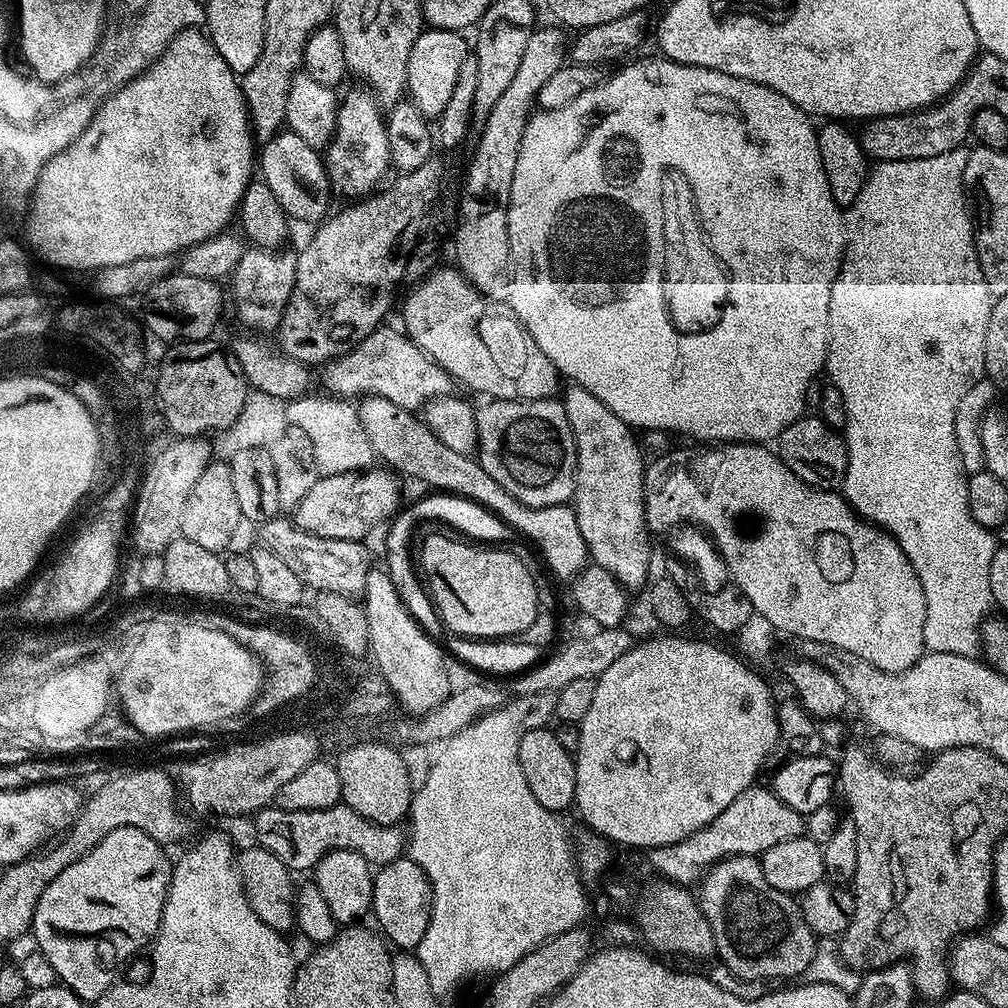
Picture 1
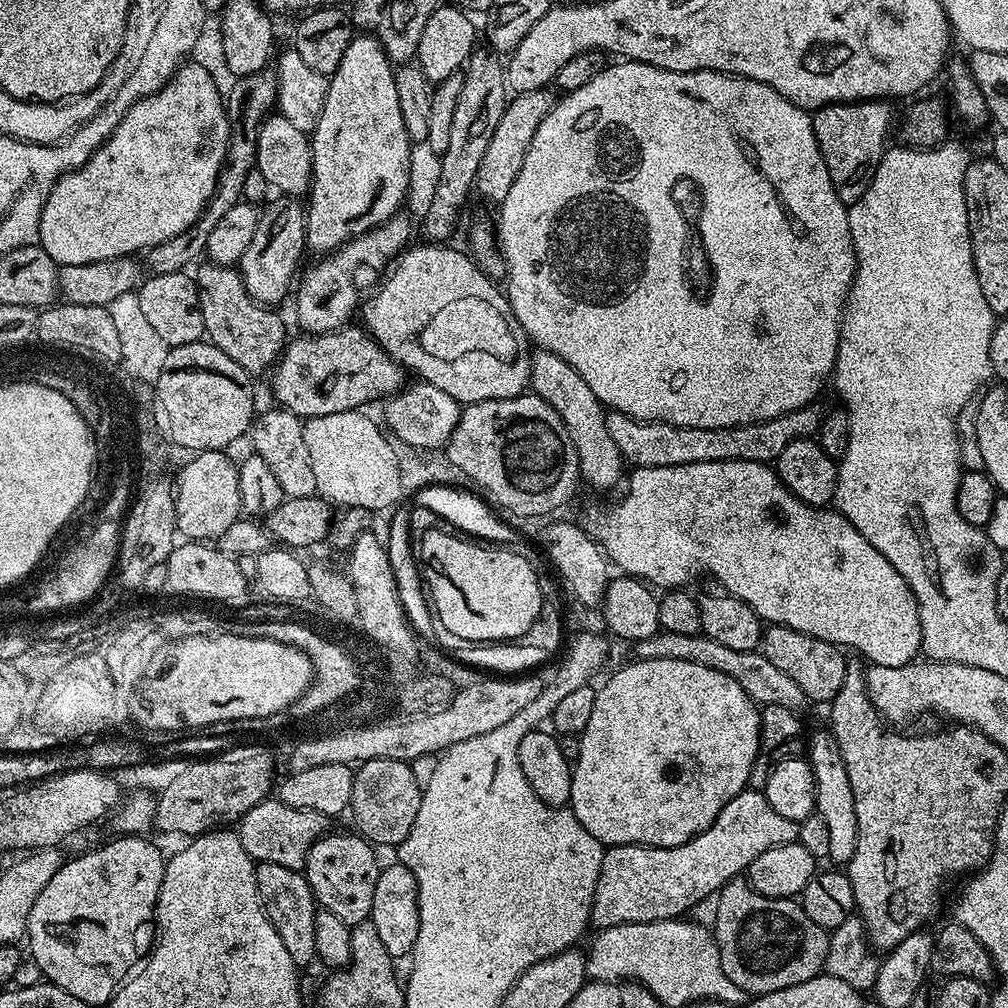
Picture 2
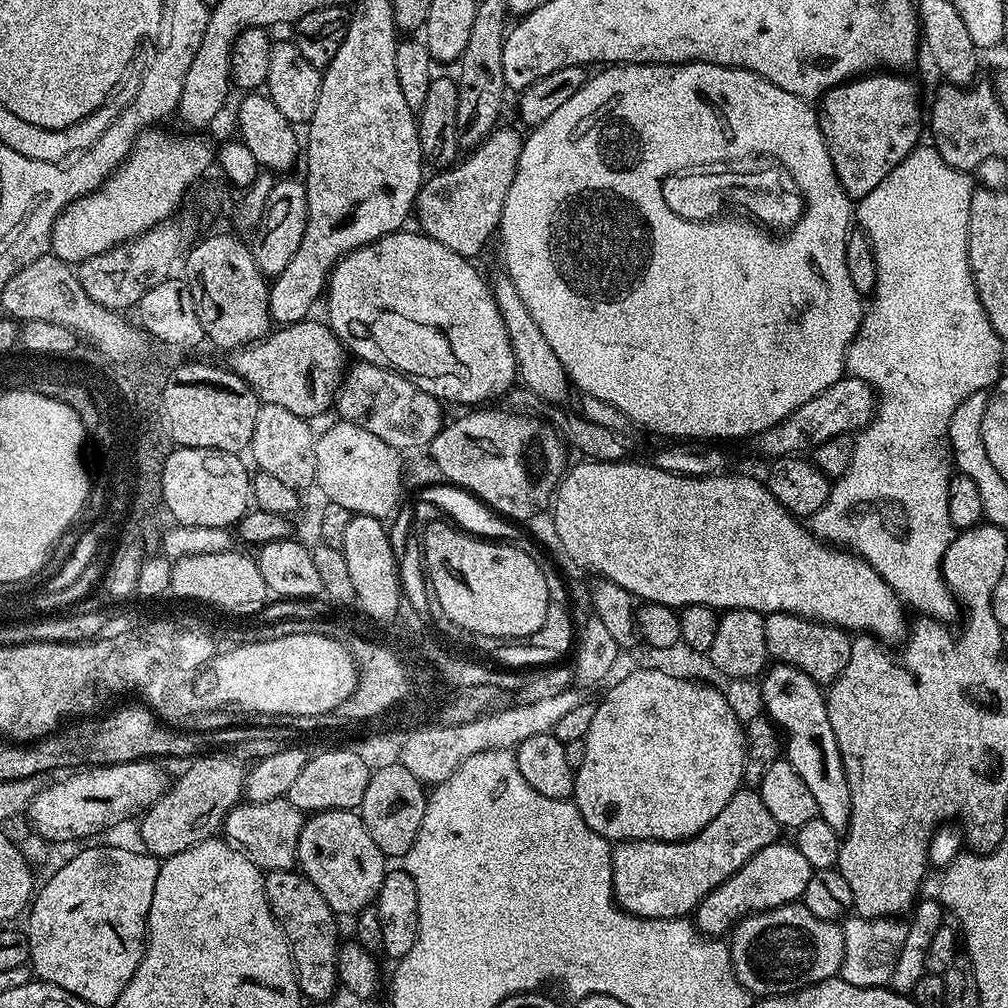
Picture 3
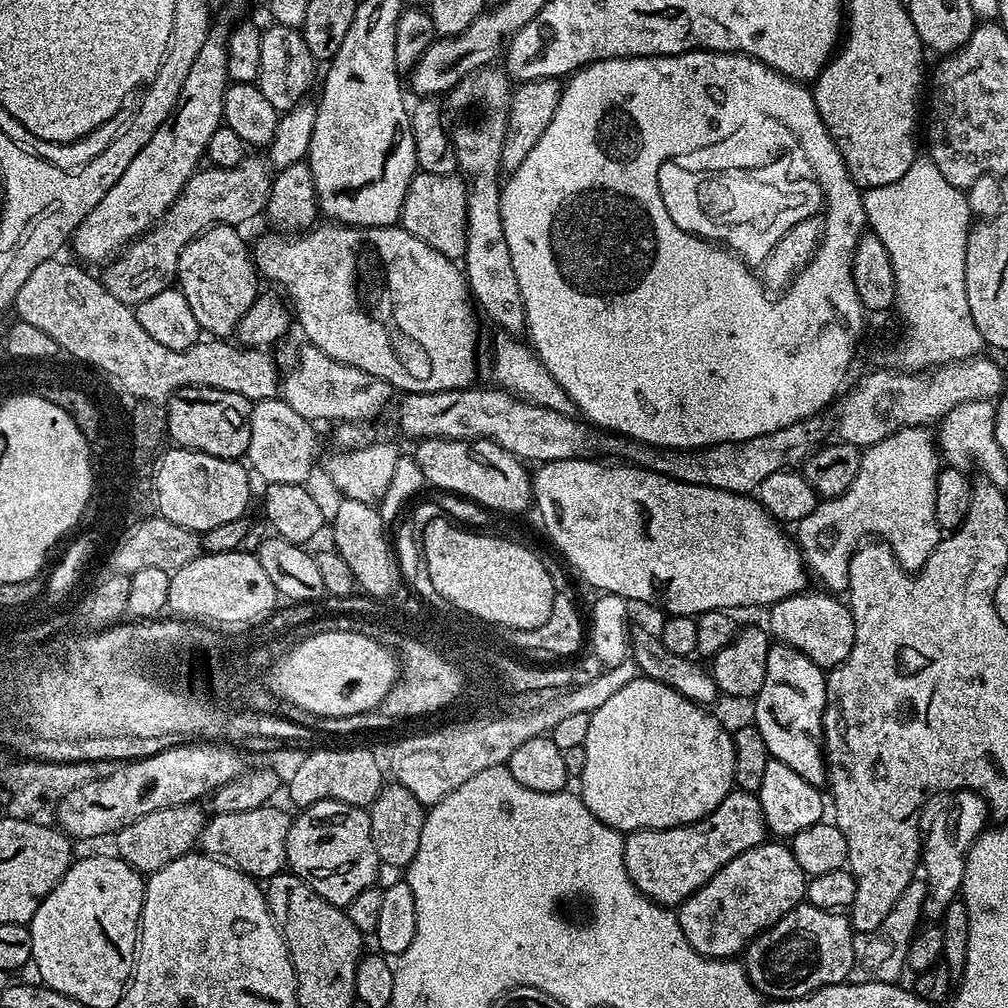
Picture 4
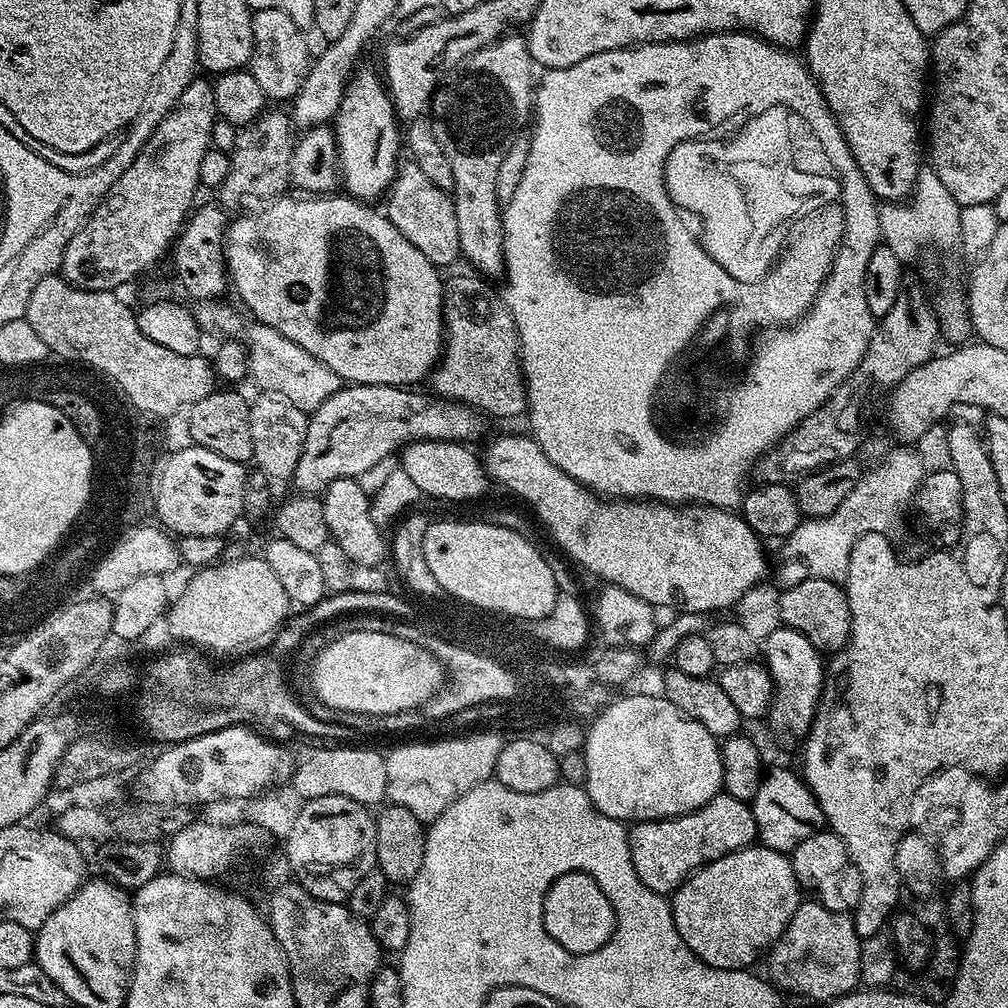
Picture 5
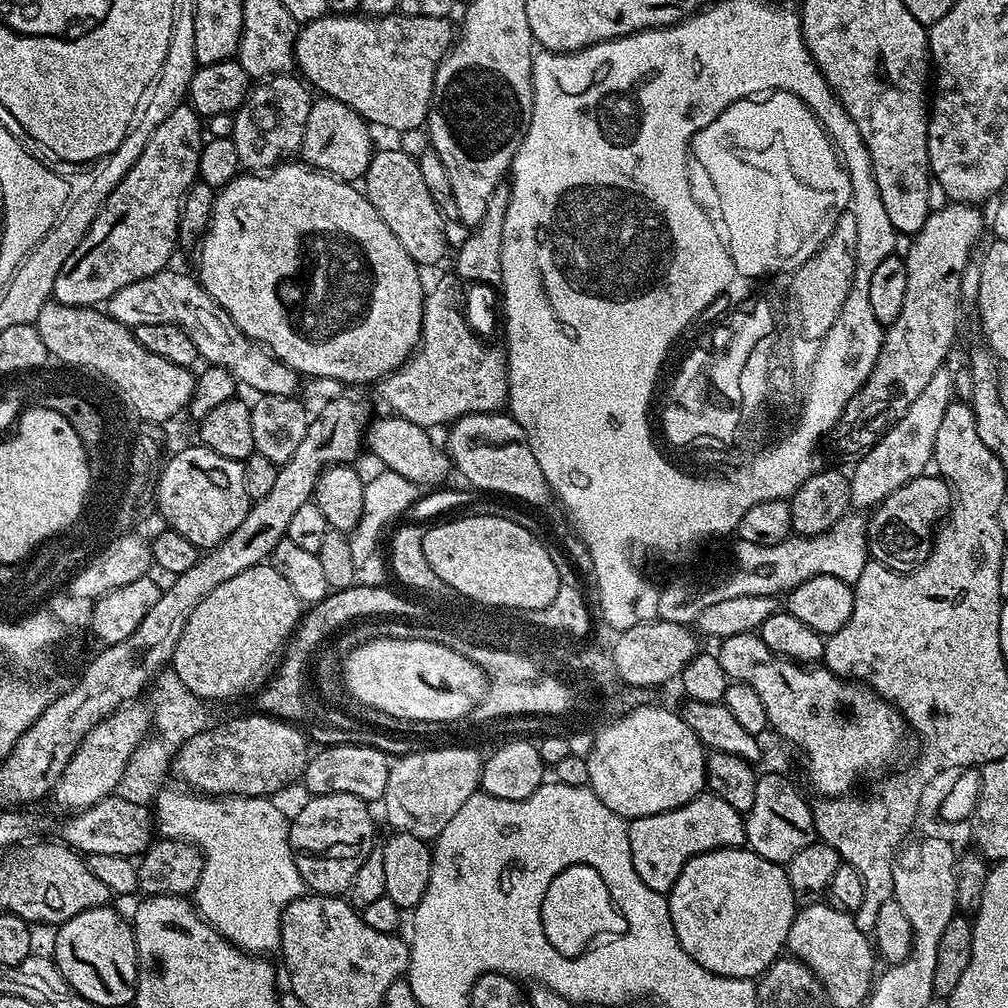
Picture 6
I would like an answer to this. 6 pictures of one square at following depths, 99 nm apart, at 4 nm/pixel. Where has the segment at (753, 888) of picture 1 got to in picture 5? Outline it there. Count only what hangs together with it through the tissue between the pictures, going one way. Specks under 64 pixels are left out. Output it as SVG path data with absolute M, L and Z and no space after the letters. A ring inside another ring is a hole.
M802 902L784 933L767 953L767 975L781 993L793 992L796 996L821 1002L837 1000L839 996L857 991L861 983L861 943L862 937L856 933L849 913L826 910L819 902Z

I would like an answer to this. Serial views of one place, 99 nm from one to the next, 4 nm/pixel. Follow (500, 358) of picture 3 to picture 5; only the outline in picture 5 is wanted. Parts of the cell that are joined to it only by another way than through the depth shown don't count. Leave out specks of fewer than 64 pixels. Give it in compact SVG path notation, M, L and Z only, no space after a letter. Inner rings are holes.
M284 194L279 198L263 205L259 211L252 210L247 214L231 221L226 229L226 243L224 245L224 259L230 277L231 287L236 288L240 300L252 311L253 321L270 326L278 330L290 342L298 342L302 350L314 354L334 374L338 374L341 381L353 384L395 384L397 386L416 386L420 379L427 377L432 369L440 362L440 354L444 351L444 280L441 269L431 264L390 222L383 211L375 212L371 203L355 199L347 194L304 194L295 200L292 194Z

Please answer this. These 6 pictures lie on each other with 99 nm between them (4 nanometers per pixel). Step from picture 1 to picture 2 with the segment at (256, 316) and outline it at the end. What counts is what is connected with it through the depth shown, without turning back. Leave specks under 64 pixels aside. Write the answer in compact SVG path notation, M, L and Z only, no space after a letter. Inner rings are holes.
M276 198L268 209L260 212L258 230L242 254L238 265L240 277L244 280L246 290L261 306L280 304L289 292L297 275L296 267L300 264L300 255L306 252L306 208L296 198Z

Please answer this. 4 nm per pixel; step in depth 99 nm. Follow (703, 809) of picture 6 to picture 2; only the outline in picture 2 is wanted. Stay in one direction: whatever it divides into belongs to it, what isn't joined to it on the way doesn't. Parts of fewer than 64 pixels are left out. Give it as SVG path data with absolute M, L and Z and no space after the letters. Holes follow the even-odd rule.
M760 790L739 792L718 814L718 818L702 834L690 838L682 846L673 848L645 848L642 844L614 844L605 851L600 859L598 882L592 895L591 927L596 930L613 928L619 924L643 926L655 920L675 920L683 917L699 900L715 897L724 885L747 873L749 866L758 858L758 854L766 854L766 850L774 850L774 846L797 843L800 825L795 820L778 814L774 806Z

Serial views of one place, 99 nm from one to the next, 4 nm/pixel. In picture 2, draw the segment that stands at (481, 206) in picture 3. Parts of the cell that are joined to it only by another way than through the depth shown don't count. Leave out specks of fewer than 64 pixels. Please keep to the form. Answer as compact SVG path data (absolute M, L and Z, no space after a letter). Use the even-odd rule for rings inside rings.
M548 88L518 92L505 103L502 118L498 118L498 126L494 126L494 138L490 138L490 146L486 146L486 158L482 158L476 175L475 191L492 206L500 205L506 194L510 194L510 186L514 186L514 178L518 178L518 170L522 170L522 162L530 150L530 142L534 142L538 126L542 126L552 109L554 97L550 93Z

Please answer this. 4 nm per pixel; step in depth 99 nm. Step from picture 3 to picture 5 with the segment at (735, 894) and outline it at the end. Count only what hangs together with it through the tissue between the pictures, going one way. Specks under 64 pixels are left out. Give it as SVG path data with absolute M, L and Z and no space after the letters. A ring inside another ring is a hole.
M749 846L726 854L697 872L692 873L675 892L671 893L670 903L674 926L682 934L682 942L694 950L702 962L715 968L753 967L756 959L763 957L776 940L784 933L790 918L802 903L802 889L794 878L791 859L785 853L775 852L763 846Z

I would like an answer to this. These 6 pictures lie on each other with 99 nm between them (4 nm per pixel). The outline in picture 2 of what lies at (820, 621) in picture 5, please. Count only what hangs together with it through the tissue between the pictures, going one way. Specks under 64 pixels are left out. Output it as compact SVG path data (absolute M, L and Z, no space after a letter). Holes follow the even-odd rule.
M774 624L763 629L760 648L773 666L778 666L782 674L787 674L798 685L805 701L817 700L827 705L838 694L838 690L842 690L849 661L844 660L845 653L837 645L822 642L822 638L814 638L810 634L802 634L802 630L790 630L790 626Z

